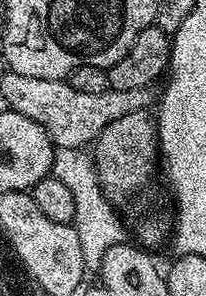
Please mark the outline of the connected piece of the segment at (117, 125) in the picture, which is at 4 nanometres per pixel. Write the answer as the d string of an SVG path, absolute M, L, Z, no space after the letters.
M137 110L128 112L128 116L120 116L120 120L112 120L112 124L108 124L104 132L100 132L98 141L93 143L92 157L94 169L98 171L98 183L102 186L103 196L110 201L111 206L124 212L129 229L131 226L135 236L143 238L138 240L147 247L154 248L157 242L171 237L172 218L162 210L154 210L154 202L146 191L154 178L154 170L156 174L156 163L160 158L158 124L151 115L150 118L148 115L146 110Z

